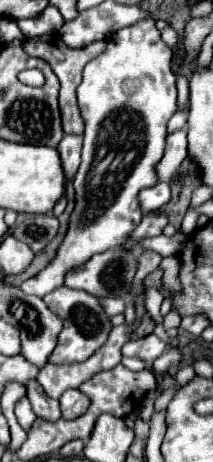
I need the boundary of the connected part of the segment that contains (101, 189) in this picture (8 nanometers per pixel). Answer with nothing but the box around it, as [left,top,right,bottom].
[20,19,176,297]

